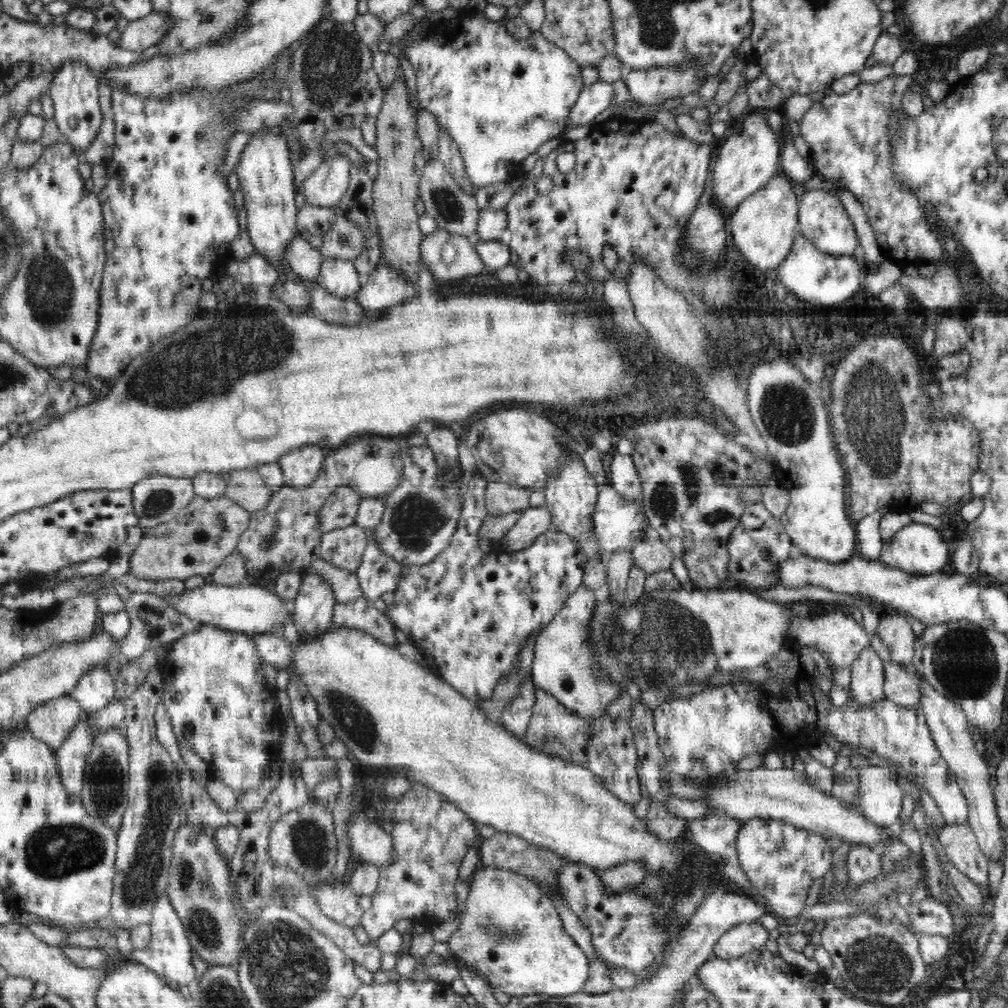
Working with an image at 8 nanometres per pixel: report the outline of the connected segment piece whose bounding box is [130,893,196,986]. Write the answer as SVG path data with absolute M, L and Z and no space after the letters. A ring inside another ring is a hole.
M166 893L162 894L152 908L152 918L149 922L151 928L151 939L144 948L144 952L133 952L132 961L144 963L150 970L159 975L166 976L174 984L187 986L196 979L196 968L192 963L192 947L186 934L184 923L177 915L171 900Z

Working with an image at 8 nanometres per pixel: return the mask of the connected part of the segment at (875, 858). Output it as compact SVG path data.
M852 845L847 856L850 887L855 889L881 876L882 863L878 850L868 845Z

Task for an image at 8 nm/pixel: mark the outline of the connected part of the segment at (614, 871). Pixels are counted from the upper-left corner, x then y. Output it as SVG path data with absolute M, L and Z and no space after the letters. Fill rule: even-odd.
M624 862L604 869L599 875L608 891L621 893L640 884L649 875L649 872L646 863Z

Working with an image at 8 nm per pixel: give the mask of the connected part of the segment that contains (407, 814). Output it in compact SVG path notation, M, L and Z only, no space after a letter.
M417 783L406 794L401 795L394 806L393 829L390 833L394 839L395 862L382 867L376 892L371 894L371 907L364 911L360 924L364 926L369 938L374 941L386 931L394 928L394 923L401 918L408 918L413 922L423 921L427 928L453 919L456 910L456 880L458 868L468 854L468 850L480 841L479 826L470 817L456 807L454 803L442 796L442 793Z

